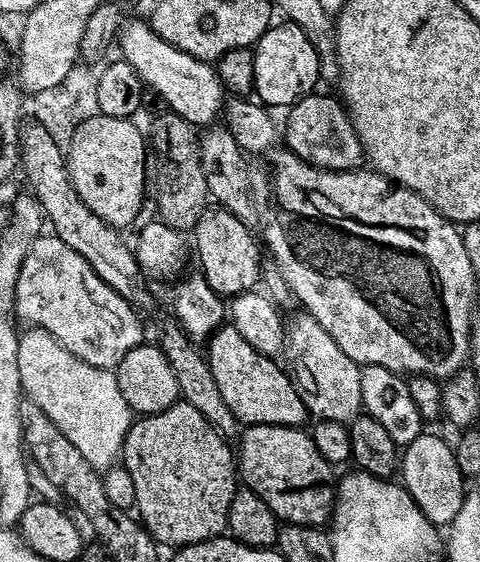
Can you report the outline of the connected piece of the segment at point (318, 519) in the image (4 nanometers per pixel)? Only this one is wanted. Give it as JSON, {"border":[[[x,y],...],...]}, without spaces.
{"border":[[[258,424],[257,426],[244,426],[239,435],[240,450],[238,446],[238,474],[243,485],[254,491],[276,513],[281,523],[302,524],[303,526],[323,527],[331,519],[336,504],[337,479],[332,479],[333,467],[314,448],[314,440],[307,429],[299,426],[271,426]]]}

